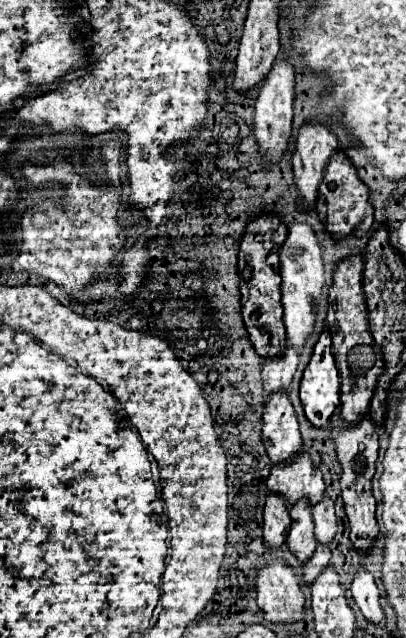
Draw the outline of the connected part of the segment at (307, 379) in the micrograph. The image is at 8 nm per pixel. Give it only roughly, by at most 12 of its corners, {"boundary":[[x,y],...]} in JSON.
{"boundary":[[323,328],[299,396],[315,428],[339,406],[339,368]]}

